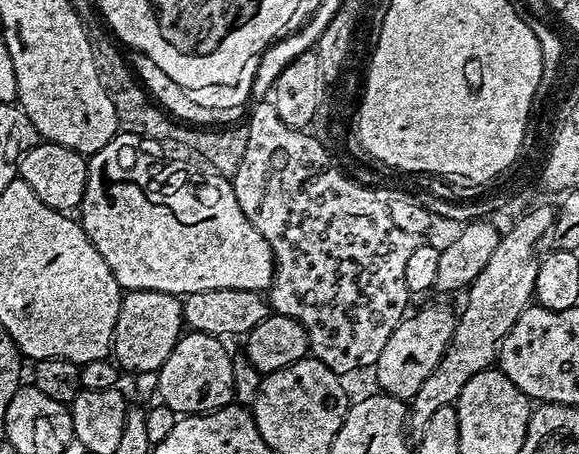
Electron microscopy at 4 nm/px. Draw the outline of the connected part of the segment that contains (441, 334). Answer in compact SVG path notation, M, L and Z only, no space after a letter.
M433 303L422 311L417 311L401 320L391 333L387 345L383 345L383 353L379 353L379 361L375 365L377 383L386 395L394 395L396 399L408 401L415 393L419 393L419 385L431 377L431 369L439 365L443 353L453 336L455 311L444 307L441 303Z

